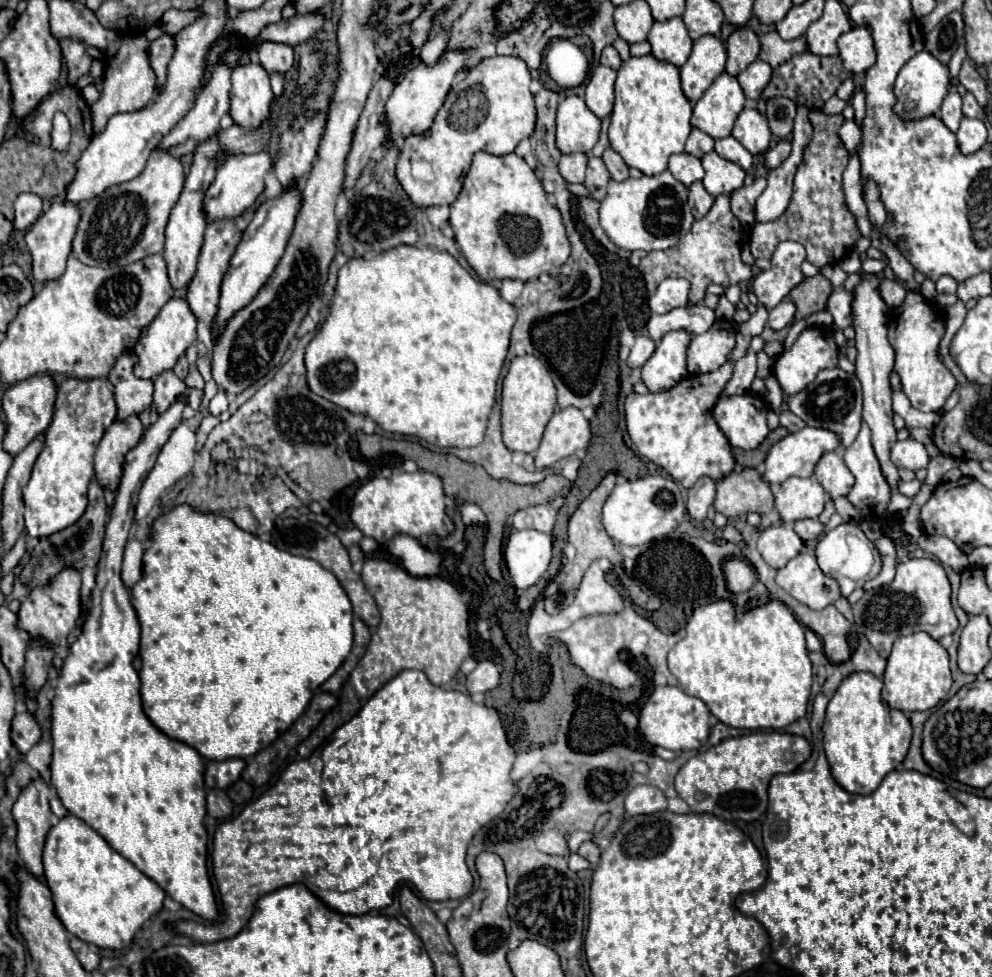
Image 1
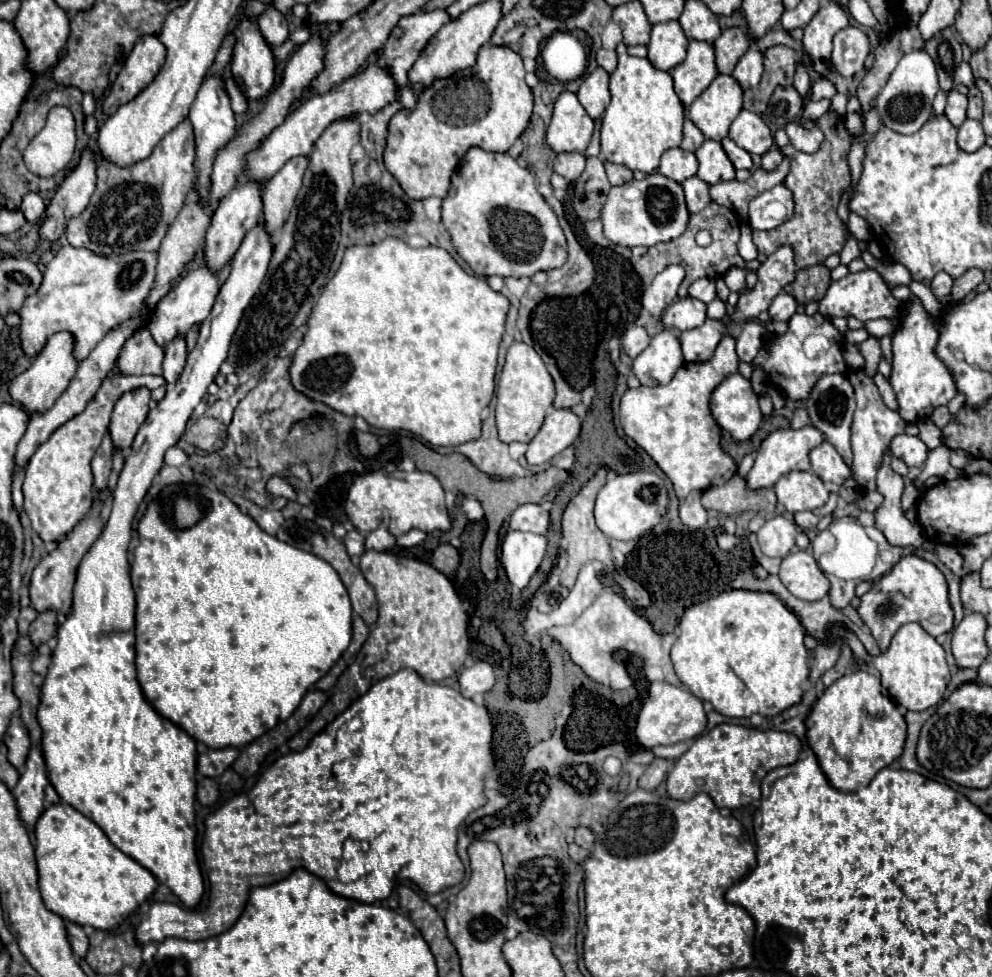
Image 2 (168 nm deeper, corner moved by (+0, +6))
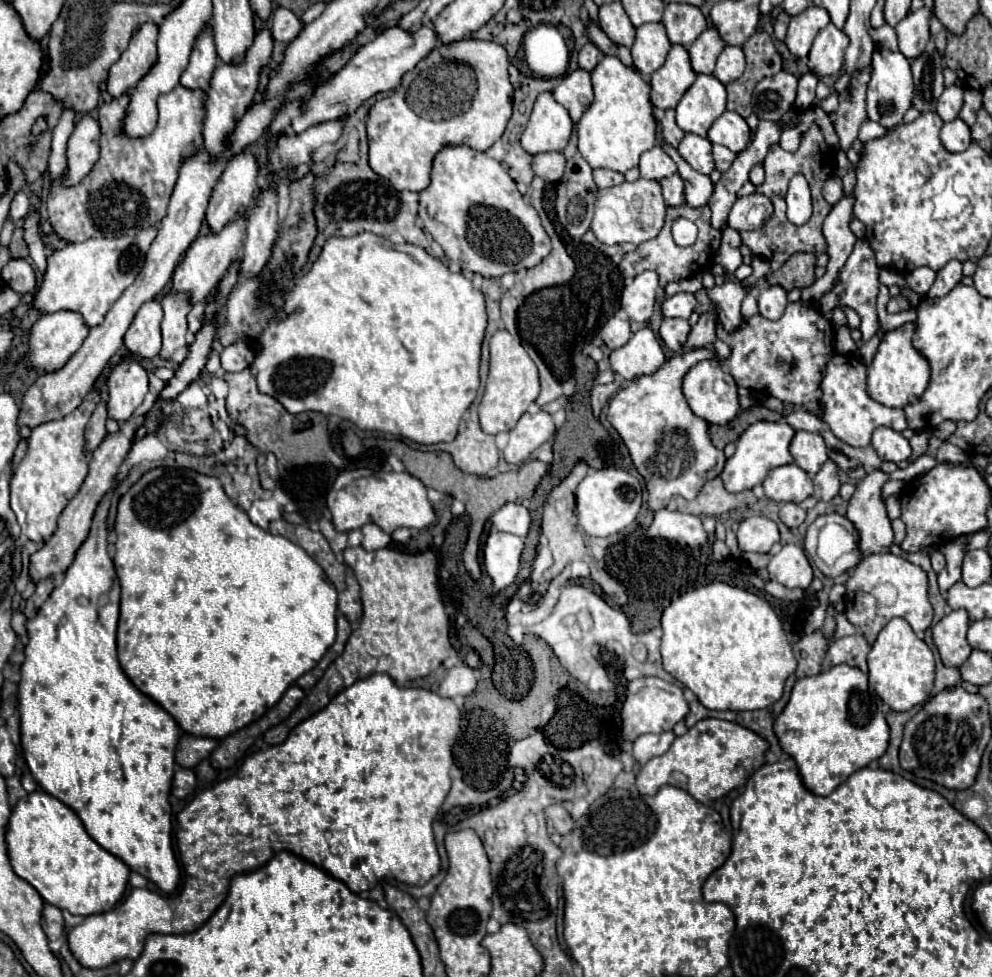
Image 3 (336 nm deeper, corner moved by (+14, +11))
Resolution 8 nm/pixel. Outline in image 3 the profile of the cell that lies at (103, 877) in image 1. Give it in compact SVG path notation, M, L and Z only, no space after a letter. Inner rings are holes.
M42 790L18 800L8 822L6 842L14 872L32 884L44 902L60 910L78 916L102 914L112 910L126 892L130 868L88 836L74 810Z

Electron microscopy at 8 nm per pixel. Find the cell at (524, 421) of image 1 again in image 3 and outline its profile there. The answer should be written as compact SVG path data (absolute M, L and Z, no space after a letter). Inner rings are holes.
M498 330L490 338L490 374L486 380L486 390L480 402L480 426L486 434L508 432L518 424L518 418L528 410L528 406L538 398L538 368L532 358L522 348L520 340L516 340L508 330Z

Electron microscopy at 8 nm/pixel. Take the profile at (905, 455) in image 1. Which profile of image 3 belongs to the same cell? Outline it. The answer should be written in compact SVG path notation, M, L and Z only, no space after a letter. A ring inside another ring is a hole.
M876 428L872 434L872 446L882 460L902 462L912 456L910 442L892 428Z

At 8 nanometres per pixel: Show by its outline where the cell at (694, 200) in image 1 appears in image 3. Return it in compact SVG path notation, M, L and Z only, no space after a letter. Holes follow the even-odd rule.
M672 174L670 178L662 178L662 194L668 206L680 206L684 204L684 182L680 174Z

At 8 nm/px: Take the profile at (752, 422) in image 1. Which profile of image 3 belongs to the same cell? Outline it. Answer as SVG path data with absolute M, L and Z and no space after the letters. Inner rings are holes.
M704 360L698 362L686 376L684 376L684 396L688 400L688 406L692 412L700 418L704 418L708 424L728 426L738 414L740 414L740 402L738 402L738 386L730 374L726 374L720 366L720 362Z

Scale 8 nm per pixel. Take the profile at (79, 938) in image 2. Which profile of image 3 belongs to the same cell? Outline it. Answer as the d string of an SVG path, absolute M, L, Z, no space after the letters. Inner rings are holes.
M46 904L42 910L42 928L44 928L48 940L58 940L64 934L62 910L58 910L52 904Z

